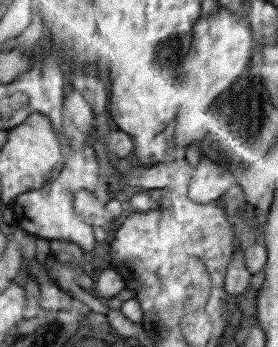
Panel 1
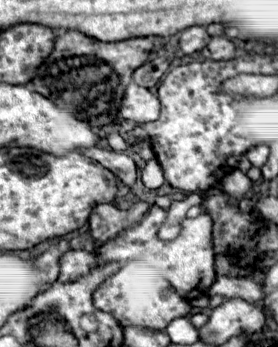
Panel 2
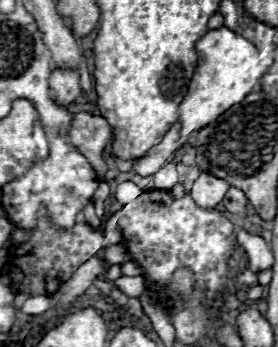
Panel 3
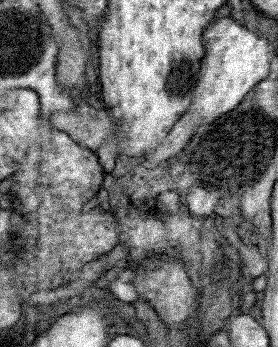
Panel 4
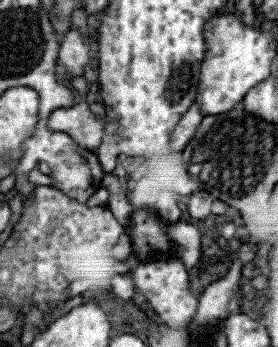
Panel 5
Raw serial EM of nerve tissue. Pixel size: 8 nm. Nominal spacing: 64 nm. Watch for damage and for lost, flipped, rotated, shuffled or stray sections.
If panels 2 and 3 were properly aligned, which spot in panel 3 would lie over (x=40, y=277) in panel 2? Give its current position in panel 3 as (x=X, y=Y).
(x=61, y=57)

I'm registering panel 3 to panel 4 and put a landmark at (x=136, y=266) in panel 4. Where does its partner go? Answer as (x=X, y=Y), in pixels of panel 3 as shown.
(x=142, y=259)

